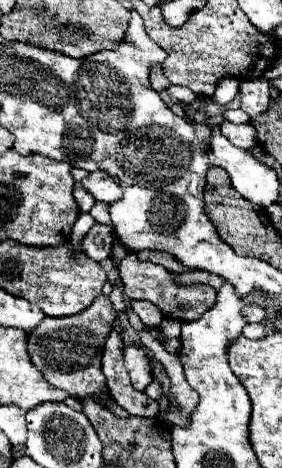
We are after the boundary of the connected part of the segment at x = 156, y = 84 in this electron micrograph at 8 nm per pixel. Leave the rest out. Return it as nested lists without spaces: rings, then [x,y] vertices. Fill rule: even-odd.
[[[156,63],[151,66],[149,78],[151,86],[153,86],[157,92],[161,92],[161,90],[165,90],[165,88],[169,86],[162,64]]]

